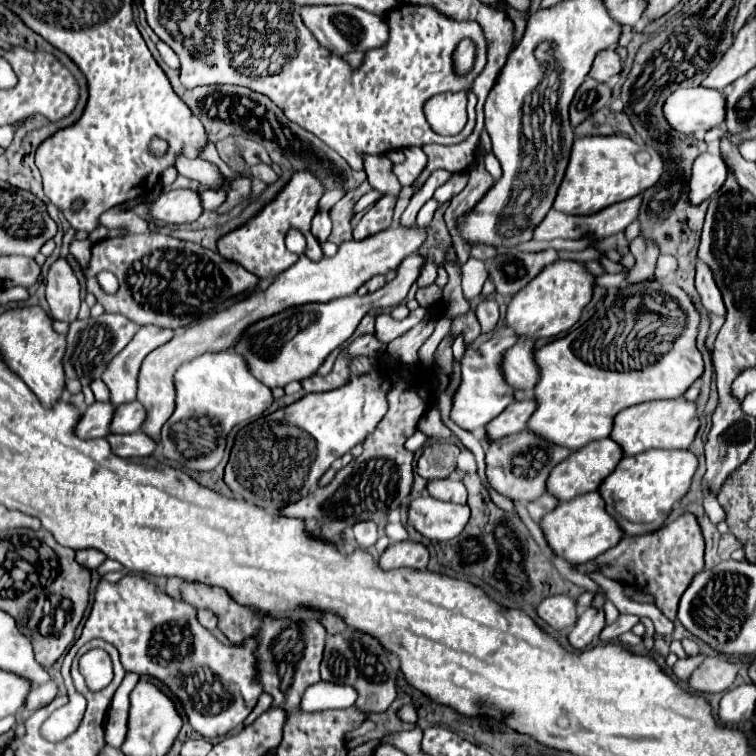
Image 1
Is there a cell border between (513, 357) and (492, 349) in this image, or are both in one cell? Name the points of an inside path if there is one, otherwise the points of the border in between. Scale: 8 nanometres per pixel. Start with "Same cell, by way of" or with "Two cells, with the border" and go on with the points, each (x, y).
Two cells, with the border (515, 391), (503, 379), (500, 362), (503, 359), (503, 353), (516, 344), (519, 337)

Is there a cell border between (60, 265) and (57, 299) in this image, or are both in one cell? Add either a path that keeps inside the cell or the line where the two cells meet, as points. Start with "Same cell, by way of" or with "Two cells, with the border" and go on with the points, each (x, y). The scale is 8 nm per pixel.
Same cell, by way of (60, 295)

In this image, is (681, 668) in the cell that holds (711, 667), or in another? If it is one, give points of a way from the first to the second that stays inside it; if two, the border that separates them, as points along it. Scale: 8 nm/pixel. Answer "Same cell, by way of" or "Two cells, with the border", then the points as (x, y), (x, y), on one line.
Two cells, with the border (685, 685), (690, 679), (692, 672), (707, 657)

